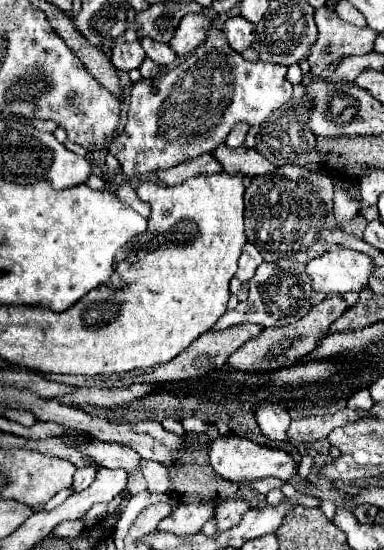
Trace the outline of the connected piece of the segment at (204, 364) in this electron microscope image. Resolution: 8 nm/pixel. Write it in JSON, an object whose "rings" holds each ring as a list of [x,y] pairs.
{"rings":[[[235,325],[223,331],[207,331],[187,351],[181,351],[171,363],[163,363],[149,367],[147,371],[129,371],[129,373],[115,373],[115,375],[97,375],[97,377],[87,377],[87,375],[45,375],[47,379],[53,379],[57,383],[65,385],[75,385],[75,387],[127,387],[133,383],[165,384],[167,381],[183,381],[183,379],[195,379],[201,375],[207,375],[209,371],[221,369],[231,353],[235,353],[239,347],[243,347],[247,341],[255,339],[263,327],[259,325]]]}

